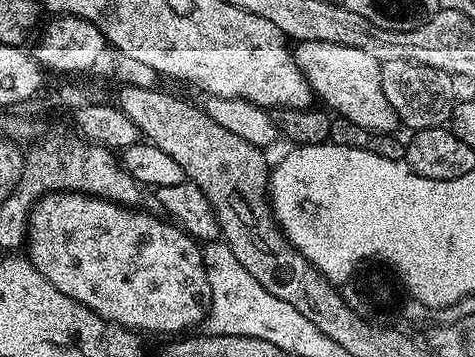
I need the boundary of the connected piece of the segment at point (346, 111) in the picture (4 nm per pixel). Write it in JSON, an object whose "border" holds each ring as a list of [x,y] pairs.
{"border":[[[301,41],[294,46],[293,56],[312,94],[318,100],[320,97],[328,110],[374,133],[395,133],[400,128],[399,117],[389,107],[389,99],[385,99],[385,90],[381,88],[381,62],[373,55],[341,43]]]}

